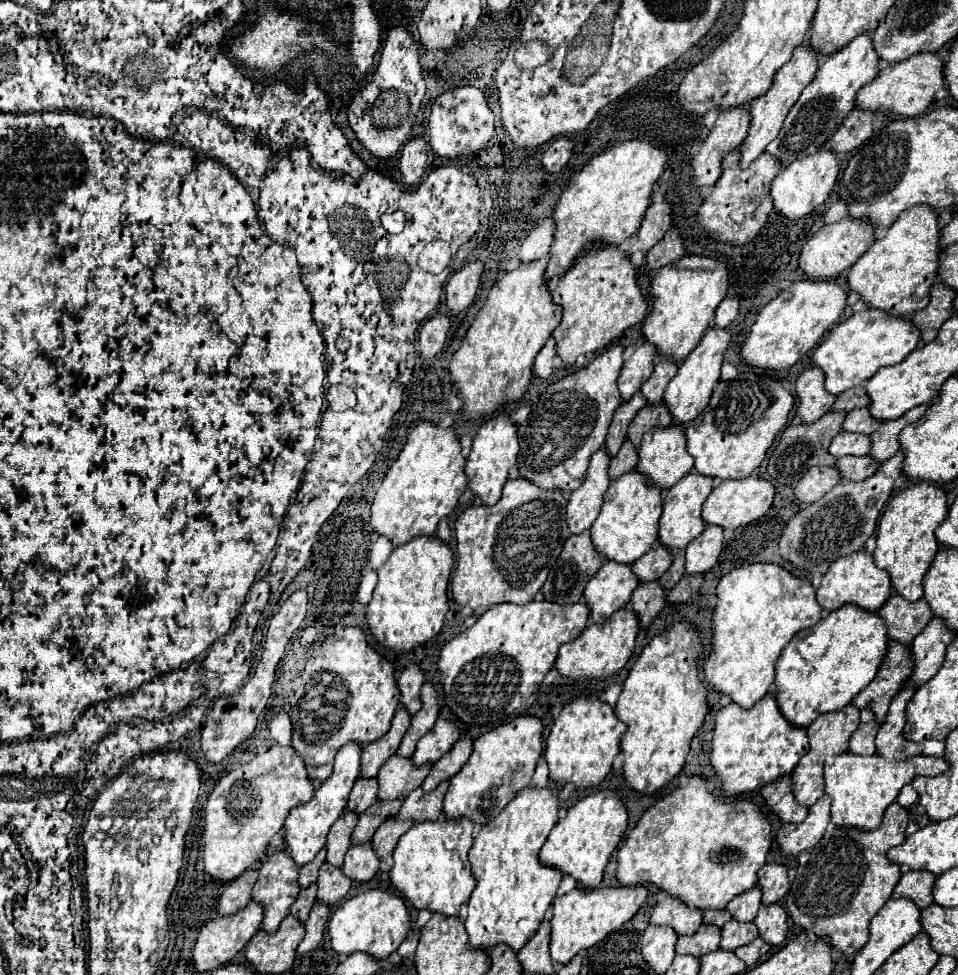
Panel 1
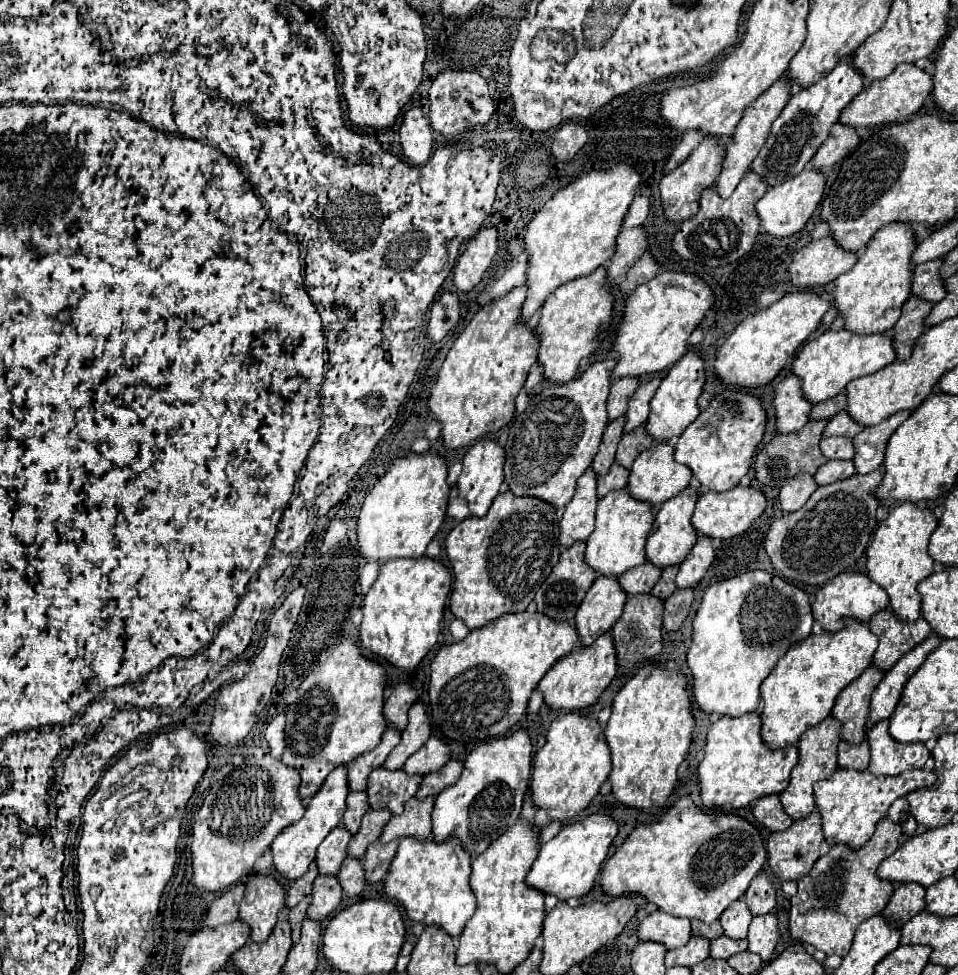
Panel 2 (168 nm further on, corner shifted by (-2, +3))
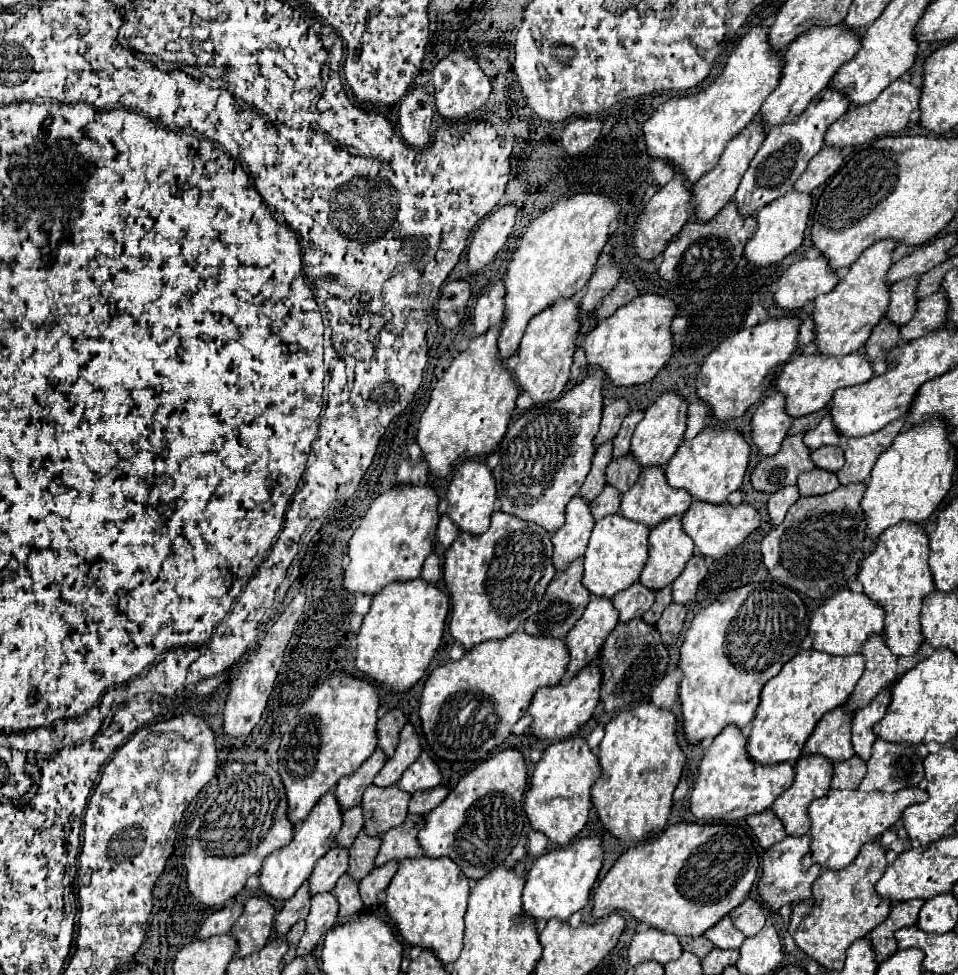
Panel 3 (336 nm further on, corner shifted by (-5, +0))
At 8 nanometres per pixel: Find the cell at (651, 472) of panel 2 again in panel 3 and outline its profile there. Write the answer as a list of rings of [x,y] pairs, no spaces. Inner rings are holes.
[[[644,468],[640,472],[638,482],[622,496],[622,506],[620,506],[620,514],[628,520],[634,522],[642,522],[646,526],[656,526],[660,524],[660,520],[668,518],[668,516],[682,516],[688,506],[692,502],[692,496],[688,496],[688,492],[684,492],[684,488],[676,490],[668,484],[666,476],[664,476],[664,468]]]

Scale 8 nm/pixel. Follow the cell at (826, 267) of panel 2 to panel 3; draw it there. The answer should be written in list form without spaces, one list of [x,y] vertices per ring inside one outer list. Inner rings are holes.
[[[824,256],[814,260],[802,258],[784,270],[778,280],[778,292],[774,294],[774,302],[780,308],[798,310],[808,300],[814,300],[820,294],[826,294],[838,284],[838,274],[830,268]]]

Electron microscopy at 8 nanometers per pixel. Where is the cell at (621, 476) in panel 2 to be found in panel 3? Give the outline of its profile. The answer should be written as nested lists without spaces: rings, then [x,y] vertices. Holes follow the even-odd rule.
[[[610,484],[604,486],[604,490],[600,492],[600,496],[596,500],[592,500],[592,516],[594,520],[600,520],[604,516],[610,516],[610,514],[616,514],[620,512],[620,492],[616,492],[616,488],[612,488]]]

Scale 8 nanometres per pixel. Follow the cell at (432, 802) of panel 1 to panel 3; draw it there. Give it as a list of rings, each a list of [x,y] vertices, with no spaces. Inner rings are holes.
[[[408,814],[402,826],[390,828],[382,836],[382,846],[376,856],[376,864],[386,864],[388,860],[424,856],[424,850],[418,844],[418,830],[420,830],[418,822],[424,822],[424,814]]]

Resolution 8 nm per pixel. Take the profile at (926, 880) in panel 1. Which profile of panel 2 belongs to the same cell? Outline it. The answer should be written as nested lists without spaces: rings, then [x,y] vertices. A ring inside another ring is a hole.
[[[901,885],[893,891],[891,901],[883,909],[883,917],[901,927],[905,921],[925,909],[925,889],[921,885]]]

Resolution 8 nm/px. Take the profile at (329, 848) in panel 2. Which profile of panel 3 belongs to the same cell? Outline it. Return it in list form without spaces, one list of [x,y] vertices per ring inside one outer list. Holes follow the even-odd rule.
[[[332,846],[324,858],[320,858],[314,866],[310,880],[310,894],[330,892],[338,878],[348,870],[348,848]]]

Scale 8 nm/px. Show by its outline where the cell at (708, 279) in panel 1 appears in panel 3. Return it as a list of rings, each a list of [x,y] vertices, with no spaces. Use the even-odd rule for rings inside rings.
[[[642,294],[616,310],[610,318],[598,322],[580,348],[586,352],[588,364],[598,364],[608,380],[616,386],[632,386],[650,382],[674,354],[672,320],[678,314],[674,300],[662,294]]]

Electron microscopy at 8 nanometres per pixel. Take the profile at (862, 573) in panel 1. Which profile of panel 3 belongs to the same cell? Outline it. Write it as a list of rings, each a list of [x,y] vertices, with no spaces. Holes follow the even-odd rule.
[[[838,590],[830,598],[826,598],[816,614],[810,620],[808,634],[812,638],[812,648],[834,654],[834,656],[848,656],[860,652],[862,644],[870,634],[880,634],[884,630],[886,612],[880,604],[876,604],[872,598],[868,598],[864,592],[852,592],[852,590]]]

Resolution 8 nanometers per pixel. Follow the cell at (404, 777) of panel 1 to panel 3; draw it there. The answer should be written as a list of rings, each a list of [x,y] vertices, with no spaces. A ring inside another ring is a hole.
[[[370,784],[362,796],[364,832],[382,836],[386,830],[400,826],[408,814],[410,796],[410,792],[404,792],[396,784],[384,788]]]

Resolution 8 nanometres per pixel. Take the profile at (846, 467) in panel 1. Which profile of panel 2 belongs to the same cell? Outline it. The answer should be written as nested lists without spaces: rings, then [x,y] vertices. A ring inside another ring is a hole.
[[[827,461],[817,469],[813,479],[817,481],[817,485],[829,485],[829,483],[847,479],[853,473],[855,473],[855,469],[853,469],[851,461]]]

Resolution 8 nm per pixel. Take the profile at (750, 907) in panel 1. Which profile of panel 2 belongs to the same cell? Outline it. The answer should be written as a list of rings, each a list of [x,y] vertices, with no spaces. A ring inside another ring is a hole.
[[[739,899],[733,905],[729,905],[729,909],[725,909],[725,913],[719,917],[719,923],[727,937],[745,939],[751,919],[753,915],[749,915],[749,909],[745,909],[745,901]]]

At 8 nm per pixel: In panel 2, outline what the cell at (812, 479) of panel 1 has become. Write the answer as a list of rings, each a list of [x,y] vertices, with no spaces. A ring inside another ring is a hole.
[[[799,473],[797,477],[791,477],[785,481],[785,485],[779,489],[779,503],[785,513],[797,511],[805,505],[807,497],[817,489],[817,483],[813,481],[813,475]]]

